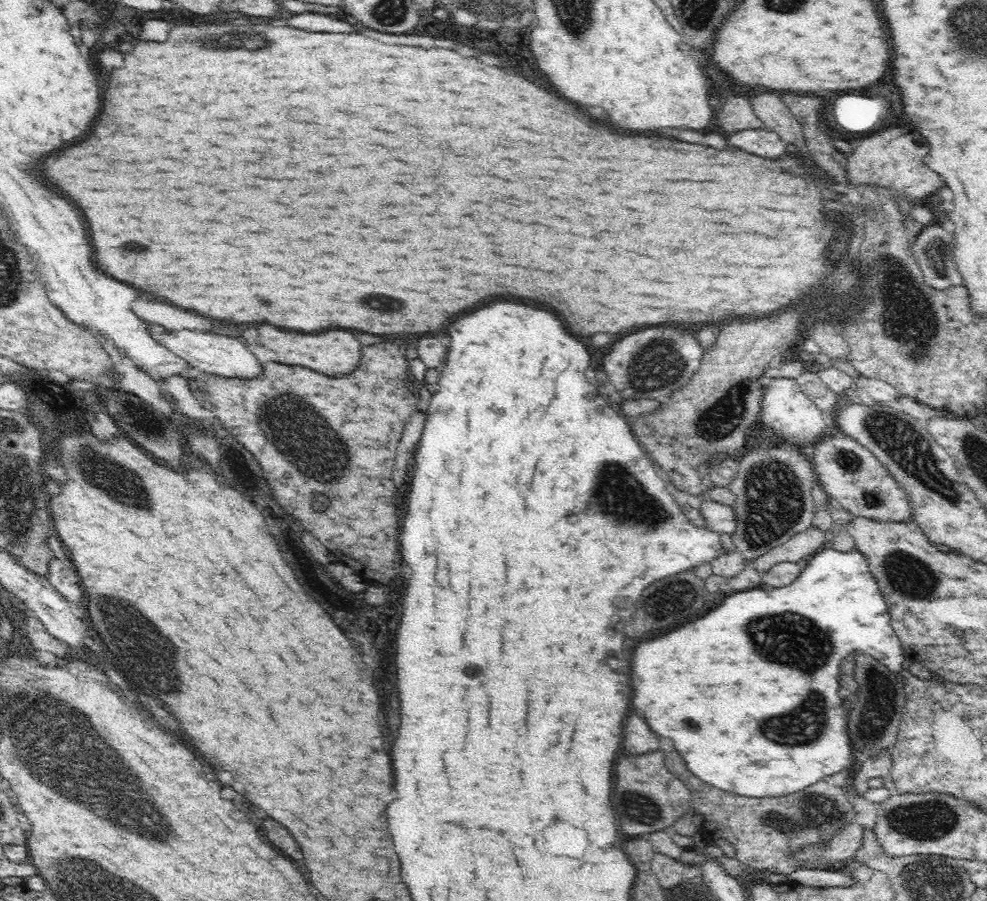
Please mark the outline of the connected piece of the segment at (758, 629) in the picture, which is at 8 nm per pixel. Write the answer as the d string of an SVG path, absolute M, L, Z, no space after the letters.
M828 546L813 554L813 558L803 563L802 572L794 582L778 587L778 590L764 592L764 590L748 590L738 592L724 600L720 608L710 612L708 616L686 624L662 638L638 644L632 662L632 688L634 688L634 708L640 710L654 732L674 740L678 752L682 752L687 770L694 773L699 780L714 785L718 790L725 790L734 795L744 797L781 797L789 795L804 788L811 787L815 782L821 781L825 776L832 776L836 772L848 772L852 764L852 742L848 738L848 714L842 708L842 701L838 693L840 687L841 661L848 654L866 653L878 659L882 664L896 674L904 669L906 654L902 652L899 638L891 627L891 614L888 612L886 598L879 592L877 580L871 576L870 565L866 557L854 549L850 552L841 552Z

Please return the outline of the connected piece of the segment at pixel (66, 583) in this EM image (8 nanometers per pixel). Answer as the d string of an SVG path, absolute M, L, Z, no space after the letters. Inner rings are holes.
M54 557L49 562L46 575L52 586L62 594L64 599L78 604L80 598L82 598L82 586L80 586L78 574L70 566L70 562L64 562L64 560Z

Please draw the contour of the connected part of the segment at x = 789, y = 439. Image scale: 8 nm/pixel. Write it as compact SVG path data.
M787 377L773 379L770 386L764 388L763 396L762 422L770 428L770 432L774 436L784 438L786 444L808 444L810 448L814 438L822 435L827 428L826 414L812 400L808 399L808 396L804 395L796 379Z

